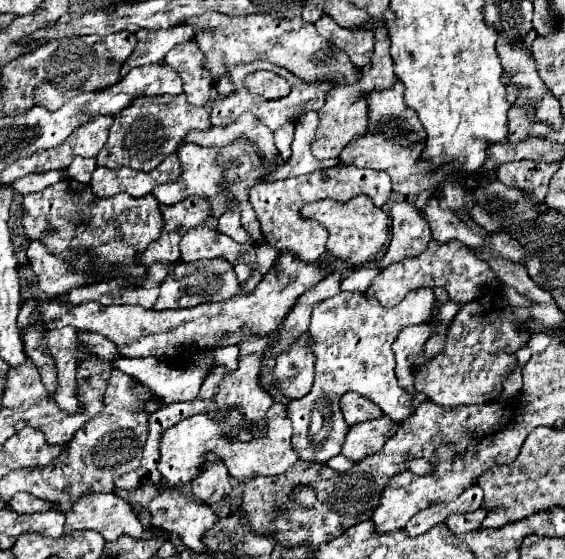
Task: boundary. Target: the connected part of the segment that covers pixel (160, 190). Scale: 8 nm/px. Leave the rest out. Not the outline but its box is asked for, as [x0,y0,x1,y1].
[152,141,282,243]

